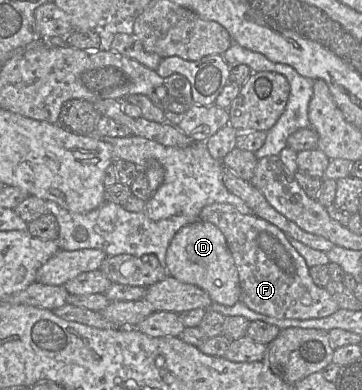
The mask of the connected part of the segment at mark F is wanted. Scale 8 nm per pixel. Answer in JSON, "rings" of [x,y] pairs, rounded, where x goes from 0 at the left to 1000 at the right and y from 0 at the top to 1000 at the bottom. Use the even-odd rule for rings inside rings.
{"rings":[[[588,521],[566,528],[550,564],[602,582],[622,605],[663,721],[663,772],[688,792],[771,818],[870,818],[939,792],[898,736],[865,721],[845,667],[765,579],[707,551],[663,546],[644,526]]]}

